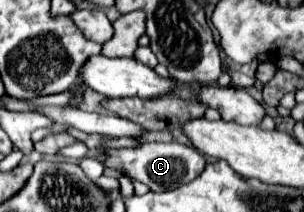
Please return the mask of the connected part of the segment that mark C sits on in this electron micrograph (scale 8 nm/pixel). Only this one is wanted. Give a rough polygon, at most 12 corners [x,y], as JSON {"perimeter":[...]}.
{"perimeter":[[144,143],[110,151],[104,167],[152,191],[196,179],[204,157],[190,145]]}

